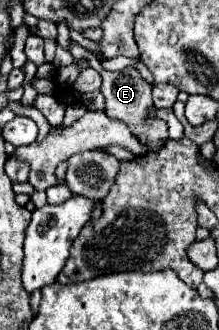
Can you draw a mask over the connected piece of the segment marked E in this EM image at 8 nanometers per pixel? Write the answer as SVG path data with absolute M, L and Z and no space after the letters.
M122 69L122 71L102 71L102 87L100 93L104 95L104 113L112 119L120 119L122 123L128 123L132 127L134 135L140 135L148 147L152 147L150 153L160 151L168 141L168 125L156 115L150 115L148 109L152 107L152 85L146 83L136 69Z

